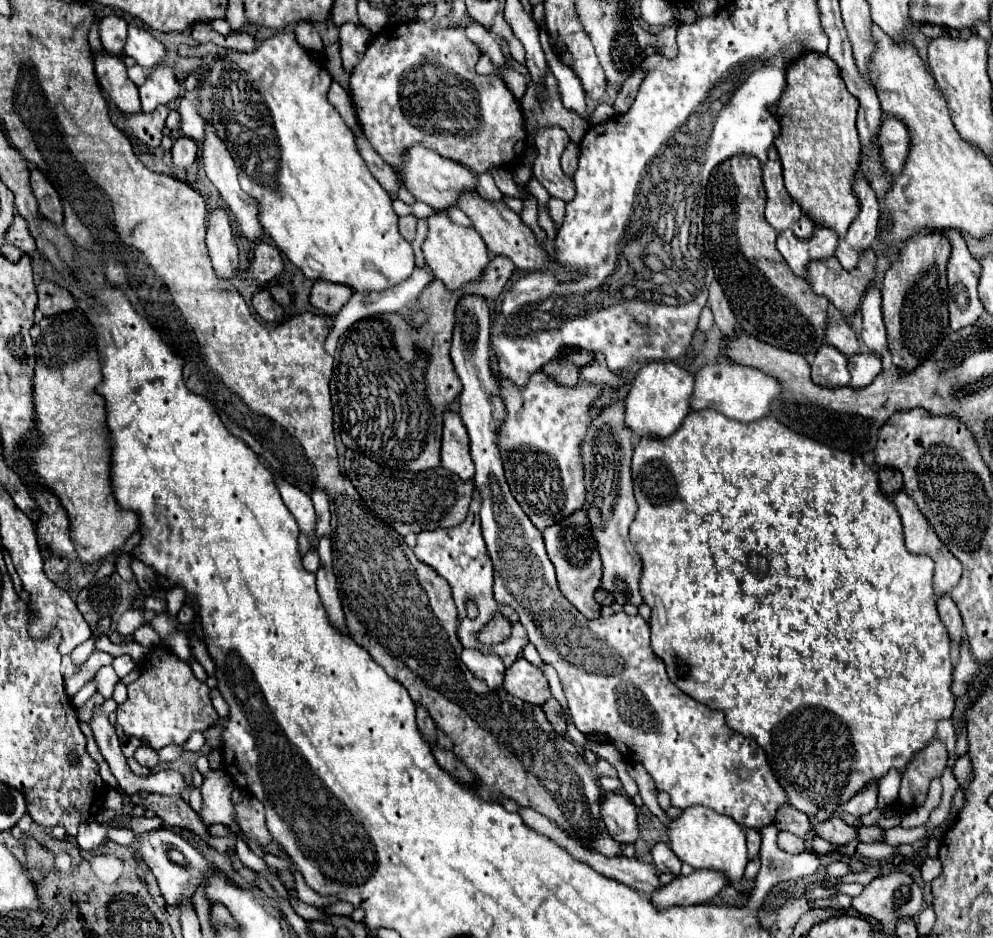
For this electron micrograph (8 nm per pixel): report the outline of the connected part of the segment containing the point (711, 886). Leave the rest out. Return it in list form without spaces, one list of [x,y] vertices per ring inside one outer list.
[[[700,870],[692,872],[690,876],[678,876],[668,886],[662,886],[652,894],[652,902],[658,908],[704,904],[712,902],[724,886],[728,886],[728,878],[724,876],[724,872]]]

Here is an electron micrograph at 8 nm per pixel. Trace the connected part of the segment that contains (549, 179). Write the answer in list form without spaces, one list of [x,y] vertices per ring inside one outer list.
[[[560,126],[539,128],[534,138],[538,146],[538,158],[534,160],[534,178],[548,190],[550,196],[570,202],[576,194],[574,182],[560,168],[560,156],[570,142],[568,134]]]

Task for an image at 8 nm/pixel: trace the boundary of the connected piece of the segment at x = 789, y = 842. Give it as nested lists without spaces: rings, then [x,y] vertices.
[[[780,832],[778,834],[778,848],[788,852],[788,854],[800,854],[806,850],[806,844],[802,838],[790,834],[790,832]]]

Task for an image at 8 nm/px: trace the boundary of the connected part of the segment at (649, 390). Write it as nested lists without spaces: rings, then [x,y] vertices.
[[[648,362],[644,364],[624,398],[624,424],[632,430],[634,438],[642,436],[658,436],[666,438],[676,428],[680,428],[682,420],[690,412],[688,400],[692,396],[694,378],[680,366],[672,362]]]

